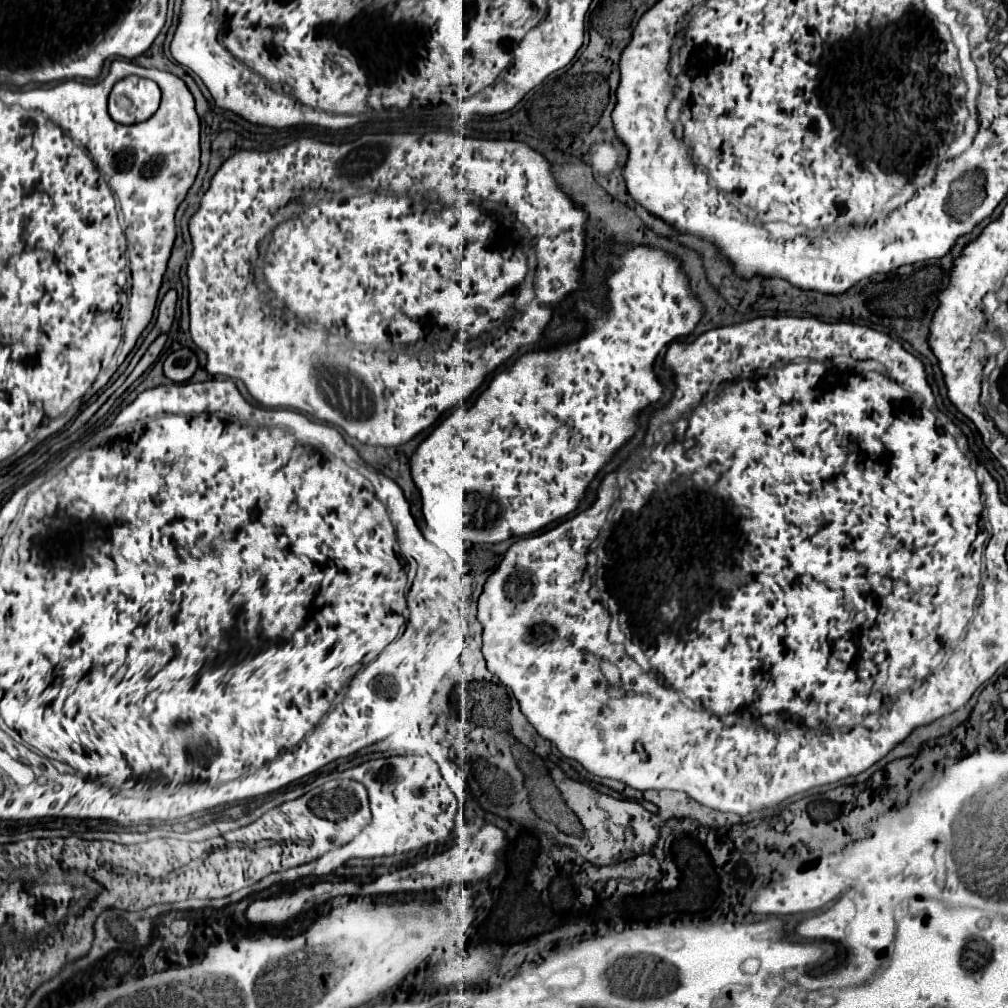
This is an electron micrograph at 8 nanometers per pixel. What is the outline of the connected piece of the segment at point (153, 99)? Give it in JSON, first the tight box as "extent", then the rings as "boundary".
{"extent":[108,75,160,125],"boundary":[[[128,75],[120,79],[108,97],[108,113],[116,123],[132,125],[146,121],[160,105],[160,89],[154,81]]]}

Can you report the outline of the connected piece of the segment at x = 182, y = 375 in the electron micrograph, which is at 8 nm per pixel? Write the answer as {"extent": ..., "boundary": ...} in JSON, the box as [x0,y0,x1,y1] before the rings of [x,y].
{"extent":[164,349,198,383],"boundary":[[[178,349],[164,361],[164,375],[174,383],[188,381],[198,367],[198,359],[190,349]]]}

